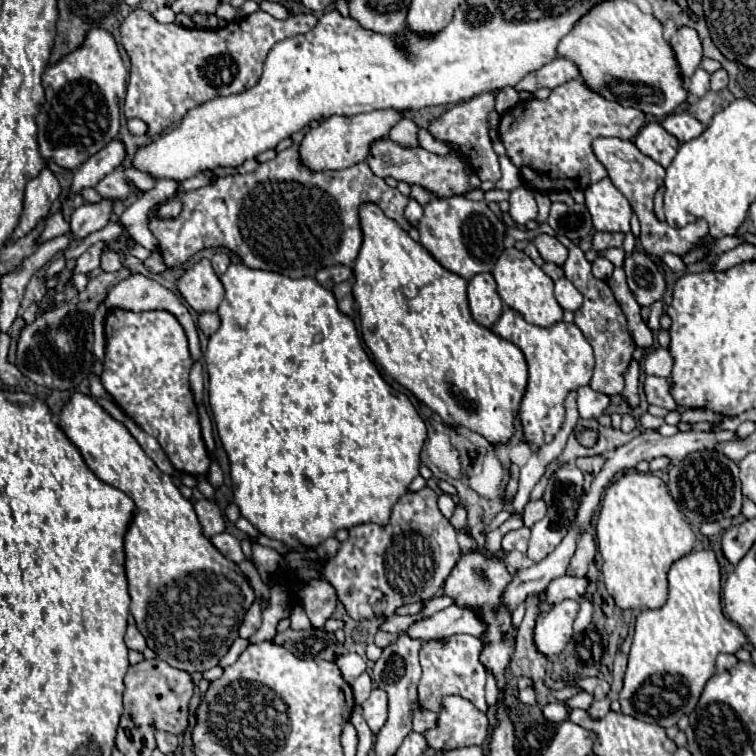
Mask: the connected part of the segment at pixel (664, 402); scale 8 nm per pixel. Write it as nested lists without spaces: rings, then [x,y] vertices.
[[[646,376],[644,382],[644,392],[648,398],[648,404],[664,406],[668,410],[676,410],[676,402],[672,398],[672,378],[658,378],[658,376]]]

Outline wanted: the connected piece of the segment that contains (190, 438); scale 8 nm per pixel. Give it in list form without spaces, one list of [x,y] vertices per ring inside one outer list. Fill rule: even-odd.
[[[112,310],[106,318],[106,358],[104,358],[104,372],[102,372],[102,386],[112,396],[112,400],[152,438],[158,440],[162,450],[166,452],[168,460],[176,470],[206,476],[210,470],[210,456],[206,452],[200,422],[198,422],[198,408],[194,404],[190,392],[190,368],[192,356],[188,352],[188,340],[178,324],[178,320],[168,312],[130,312],[130,310]]]

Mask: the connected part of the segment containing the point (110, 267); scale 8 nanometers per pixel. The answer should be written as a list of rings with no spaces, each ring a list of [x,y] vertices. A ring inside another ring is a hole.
[[[104,252],[102,254],[102,270],[104,272],[116,272],[122,267],[122,262],[116,252]]]

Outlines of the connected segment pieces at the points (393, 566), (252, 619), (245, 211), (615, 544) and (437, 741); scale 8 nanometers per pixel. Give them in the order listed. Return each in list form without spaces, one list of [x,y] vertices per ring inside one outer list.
[[[424,486],[418,492],[408,490],[394,504],[390,522],[386,526],[358,524],[358,526],[348,528],[348,540],[344,540],[336,556],[332,556],[326,562],[324,574],[326,574],[326,580],[336,588],[338,600],[346,606],[346,612],[352,620],[380,618],[380,612],[384,616],[392,616],[396,608],[410,604],[410,602],[428,602],[440,592],[442,584],[450,576],[460,556],[460,548],[456,542],[456,530],[438,510],[436,500],[438,500],[438,494],[428,486]]]
[[[254,602],[250,606],[250,610],[248,610],[242,626],[240,626],[240,636],[242,638],[250,638],[260,628],[260,624],[262,624],[262,608],[260,608],[258,602]]]
[[[294,144],[282,150],[274,160],[262,162],[256,172],[252,174],[238,174],[216,178],[214,184],[192,190],[192,192],[178,192],[184,208],[176,220],[160,220],[150,218],[150,230],[160,244],[160,254],[168,268],[184,264],[192,254],[202,248],[218,248],[224,246],[236,252],[248,268],[258,270],[272,270],[290,278],[304,278],[314,276],[320,268],[346,264],[352,266],[358,258],[362,246],[362,228],[360,228],[360,206],[364,202],[372,202],[382,208],[386,216],[400,224],[402,230],[416,228],[404,216],[404,208],[408,206],[408,198],[402,196],[396,188],[390,188],[382,178],[378,178],[368,162],[358,162],[344,170],[334,172],[312,172],[308,166],[300,162],[300,146]]]
[[[628,470],[616,478],[606,490],[602,499],[602,510],[596,520],[596,538],[598,552],[602,554],[603,582],[608,594],[614,598],[618,608],[660,608],[666,602],[668,582],[666,574],[670,564],[686,556],[694,548],[694,532],[686,516],[676,506],[674,498],[668,492],[668,486],[650,472]]]
[[[448,696],[444,698],[444,710],[438,714],[436,728],[424,732],[424,738],[436,750],[482,744],[488,738],[488,718],[466,698]]]

